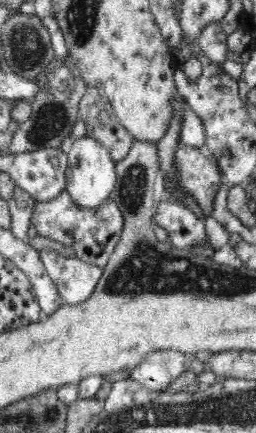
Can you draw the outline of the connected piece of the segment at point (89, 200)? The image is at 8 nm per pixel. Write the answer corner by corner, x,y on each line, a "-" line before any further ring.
86,134
73,140
67,153
66,180
65,192
76,208
98,210
109,200
117,184
115,162
103,144

